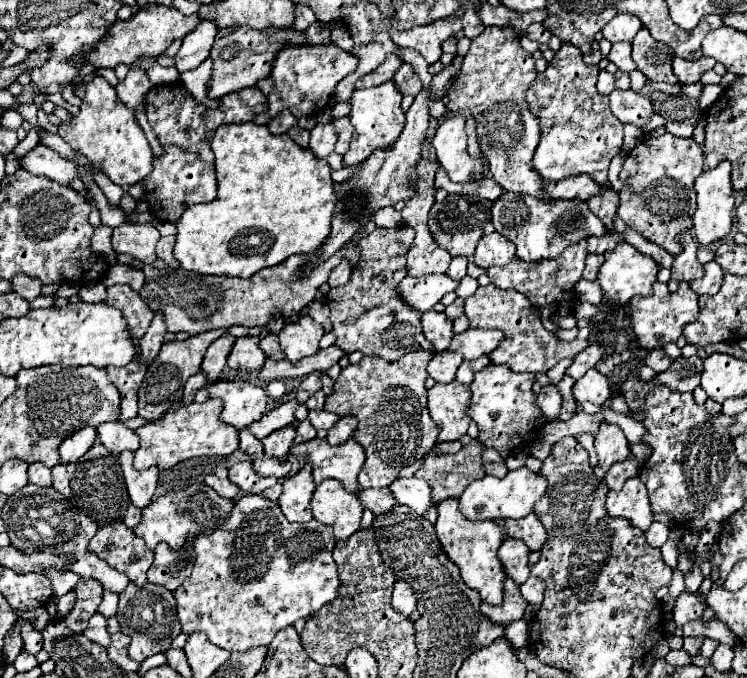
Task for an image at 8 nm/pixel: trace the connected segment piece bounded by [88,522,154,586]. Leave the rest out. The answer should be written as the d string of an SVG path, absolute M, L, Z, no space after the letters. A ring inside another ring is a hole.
M112 522L100 528L88 548L112 568L124 572L134 584L146 584L146 570L154 562L154 552L122 522Z

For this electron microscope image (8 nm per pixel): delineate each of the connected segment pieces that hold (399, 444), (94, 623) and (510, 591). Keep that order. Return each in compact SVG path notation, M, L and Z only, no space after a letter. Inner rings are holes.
M414 350L396 362L364 356L358 364L346 366L334 382L332 394L326 396L324 410L338 416L350 414L358 418L354 440L366 450L366 464L358 474L362 488L384 488L398 472L420 460L436 442L438 428L426 408L426 366L434 352Z
M96 614L92 616L88 628L84 630L84 636L104 648L110 646L110 634L108 634L108 626L106 626L106 618L102 614Z
M512 578L504 580L504 600L498 606L490 606L486 604L486 608L482 608L482 612L492 620L492 622L502 622L508 624L512 620L518 620L526 610L524 598L520 596L518 586L514 584Z

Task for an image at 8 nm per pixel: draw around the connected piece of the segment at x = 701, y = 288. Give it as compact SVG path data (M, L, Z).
M716 262L704 264L704 270L706 270L704 278L690 282L690 288L692 288L696 294L700 294L700 296L702 296L702 294L710 294L710 296L712 296L712 294L716 294L716 292L720 290L724 272L722 272L720 264L716 264Z

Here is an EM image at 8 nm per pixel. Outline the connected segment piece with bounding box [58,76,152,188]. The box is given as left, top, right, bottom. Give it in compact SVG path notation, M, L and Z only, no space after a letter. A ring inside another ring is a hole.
M94 76L86 84L80 112L68 124L58 126L58 136L74 150L82 152L90 160L92 170L102 170L118 186L126 188L138 184L152 172L152 150L148 140L138 126L134 112L118 100L114 86L110 86L106 78Z

